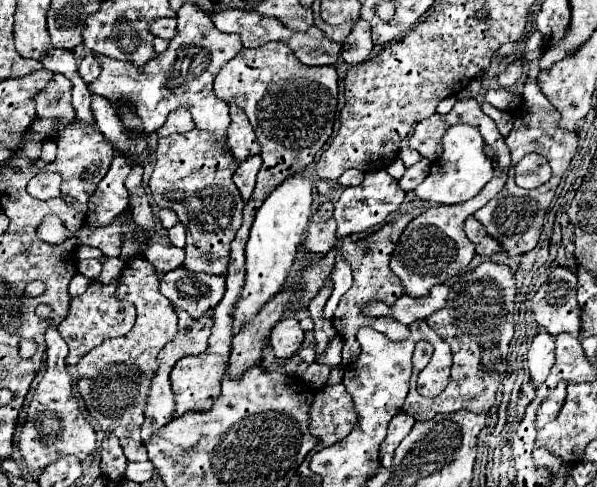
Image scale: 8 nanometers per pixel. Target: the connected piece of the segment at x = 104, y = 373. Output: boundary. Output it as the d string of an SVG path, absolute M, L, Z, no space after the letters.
M137 258L135 262L127 262L127 266L123 268L123 282L117 288L117 298L129 300L137 308L137 322L131 328L131 338L106 340L87 353L87 356L83 356L81 362L77 364L77 390L83 398L83 404L89 412L89 416L99 422L101 430L121 438L121 446L125 450L127 462L139 462L139 460L147 460L147 450L145 450L145 446L141 442L141 434L139 434L141 424L143 424L143 406L147 402L147 390L149 390L151 378L155 376L155 370L157 370L159 350L169 340L173 340L177 334L177 314L175 314L171 302L159 292L159 276L157 276L153 264L143 258Z

